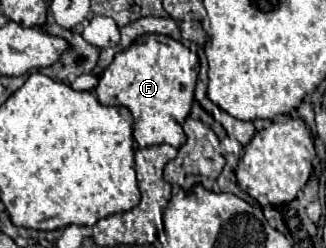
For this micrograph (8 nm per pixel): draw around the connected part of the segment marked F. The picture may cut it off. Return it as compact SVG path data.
M149 34L115 56L111 66L101 74L95 94L101 104L129 108L135 118L133 138L141 148L153 144L171 144L179 148L185 144L181 124L193 104L197 62L197 56L181 42L167 36Z

